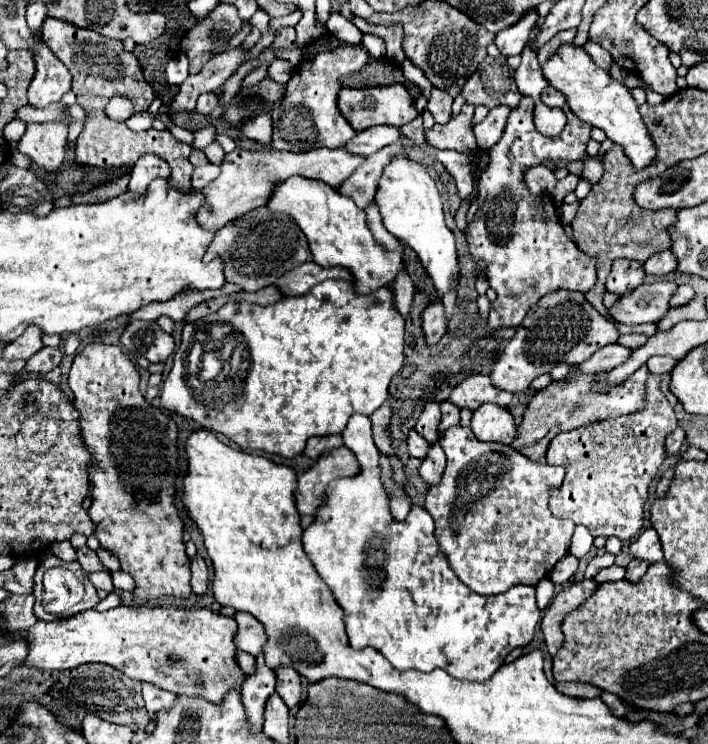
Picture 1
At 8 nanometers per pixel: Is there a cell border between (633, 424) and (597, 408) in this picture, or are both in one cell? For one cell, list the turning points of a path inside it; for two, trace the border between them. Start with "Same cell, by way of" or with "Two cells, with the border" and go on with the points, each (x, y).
Two cells, with the border (546, 462), (546, 452), (549, 448), (549, 443), (559, 433), (643, 411), (646, 404), (649, 403), (647, 381), (648, 374), (650, 374)

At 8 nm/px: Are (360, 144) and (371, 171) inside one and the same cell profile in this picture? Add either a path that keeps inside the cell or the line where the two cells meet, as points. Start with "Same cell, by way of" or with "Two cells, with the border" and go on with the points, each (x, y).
Two cells, with the border (366, 158), (380, 151), (383, 147), (392, 145), (399, 140)

